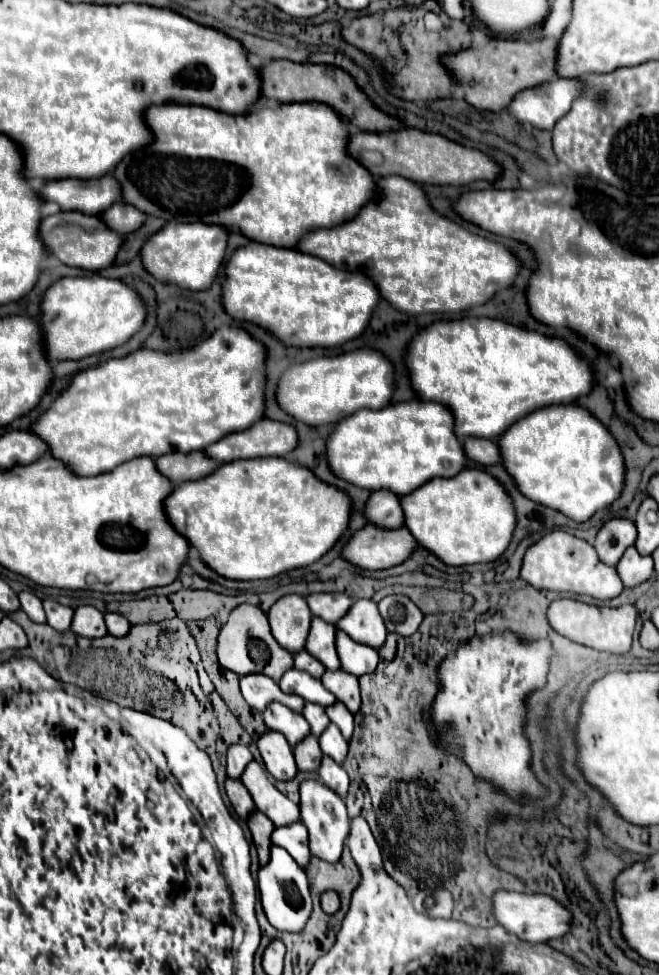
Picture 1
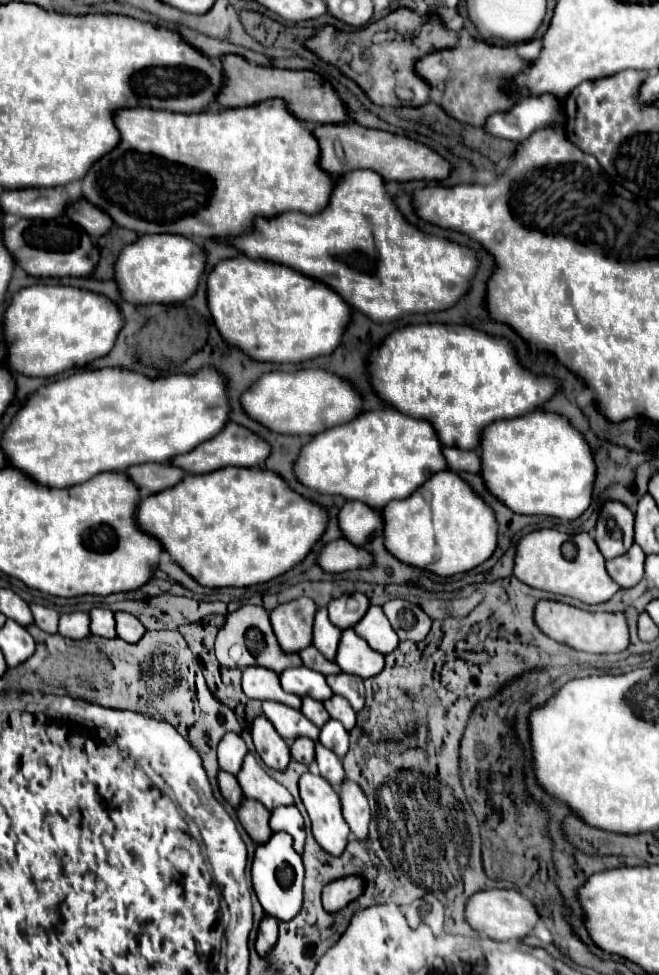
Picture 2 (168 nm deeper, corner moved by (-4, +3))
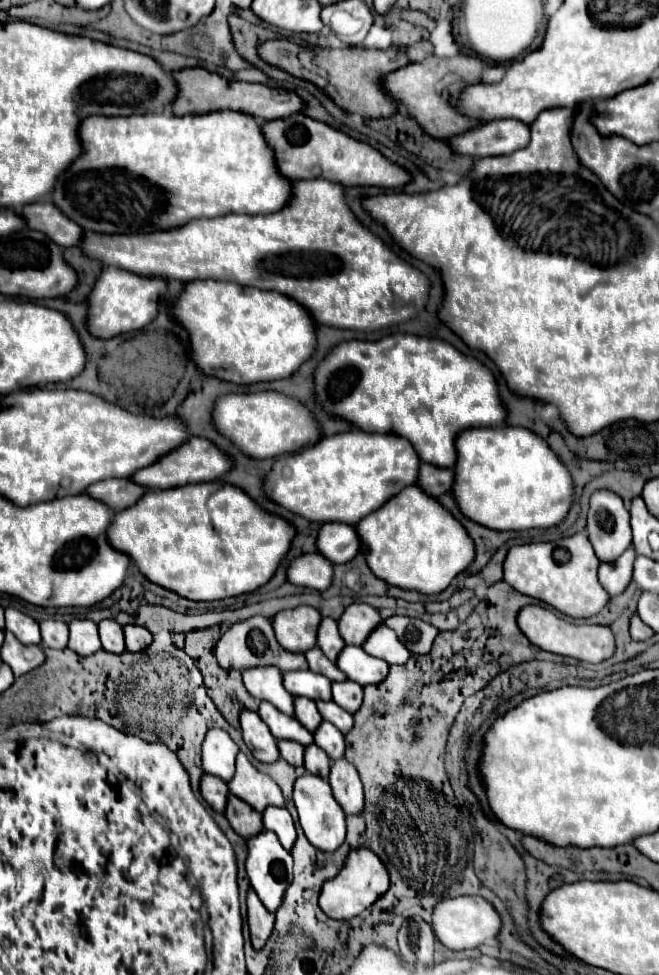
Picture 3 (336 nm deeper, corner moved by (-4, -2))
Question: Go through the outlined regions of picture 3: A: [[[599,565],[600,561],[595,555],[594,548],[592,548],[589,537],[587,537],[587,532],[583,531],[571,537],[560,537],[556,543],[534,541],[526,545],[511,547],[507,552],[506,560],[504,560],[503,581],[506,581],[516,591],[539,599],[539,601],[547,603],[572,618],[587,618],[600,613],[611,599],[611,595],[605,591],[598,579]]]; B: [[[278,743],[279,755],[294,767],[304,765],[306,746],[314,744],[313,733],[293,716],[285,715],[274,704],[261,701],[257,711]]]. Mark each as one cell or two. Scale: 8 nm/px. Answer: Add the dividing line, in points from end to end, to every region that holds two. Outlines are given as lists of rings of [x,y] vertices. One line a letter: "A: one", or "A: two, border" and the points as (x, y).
A: one
B: two, border (279, 741), (289, 739), (300, 742), (305, 746)

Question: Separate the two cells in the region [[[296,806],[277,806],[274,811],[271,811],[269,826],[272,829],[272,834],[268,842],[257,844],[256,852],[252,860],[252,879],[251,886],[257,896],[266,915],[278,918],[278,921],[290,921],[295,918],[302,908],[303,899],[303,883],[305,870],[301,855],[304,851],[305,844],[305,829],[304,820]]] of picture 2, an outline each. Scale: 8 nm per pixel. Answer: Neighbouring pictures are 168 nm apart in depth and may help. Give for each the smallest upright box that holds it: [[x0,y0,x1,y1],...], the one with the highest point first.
[[269,806,305,855],[251,832,305,921]]

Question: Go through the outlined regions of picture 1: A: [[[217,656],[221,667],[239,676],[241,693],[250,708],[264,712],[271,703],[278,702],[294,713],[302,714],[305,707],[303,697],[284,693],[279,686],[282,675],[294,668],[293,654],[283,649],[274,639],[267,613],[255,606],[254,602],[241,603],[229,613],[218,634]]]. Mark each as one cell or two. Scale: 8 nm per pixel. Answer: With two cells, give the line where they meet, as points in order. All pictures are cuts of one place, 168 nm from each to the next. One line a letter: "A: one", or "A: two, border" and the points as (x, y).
A: two, border (239, 676), (261, 672), (278, 682)

